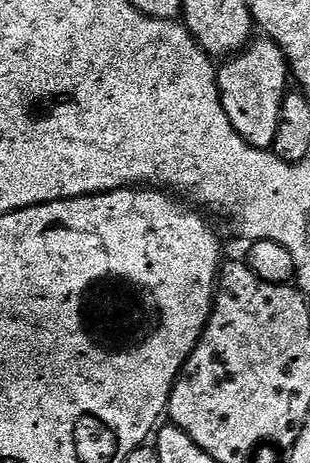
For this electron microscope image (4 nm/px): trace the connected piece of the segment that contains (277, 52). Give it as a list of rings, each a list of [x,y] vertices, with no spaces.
[[[256,37],[225,63],[228,64],[219,68],[216,80],[220,86],[222,109],[226,109],[230,125],[238,129],[251,147],[271,148],[278,133],[282,101],[290,87],[290,68],[283,49],[273,39]]]

